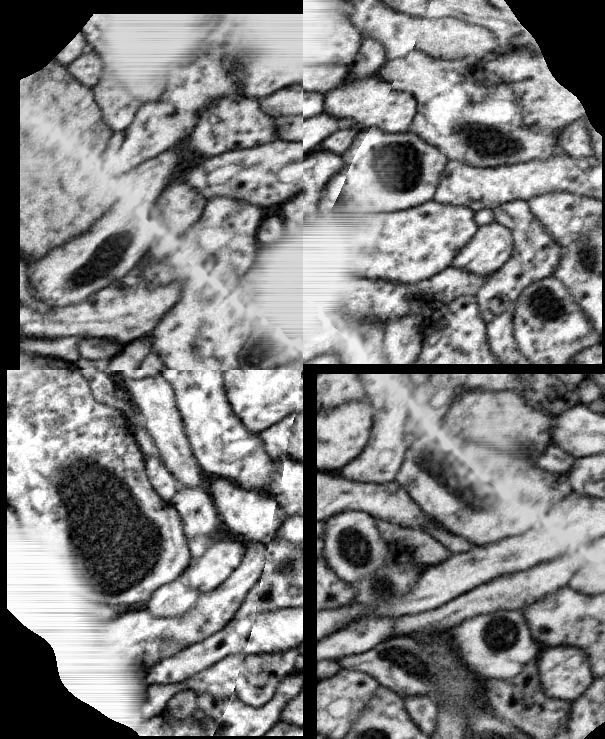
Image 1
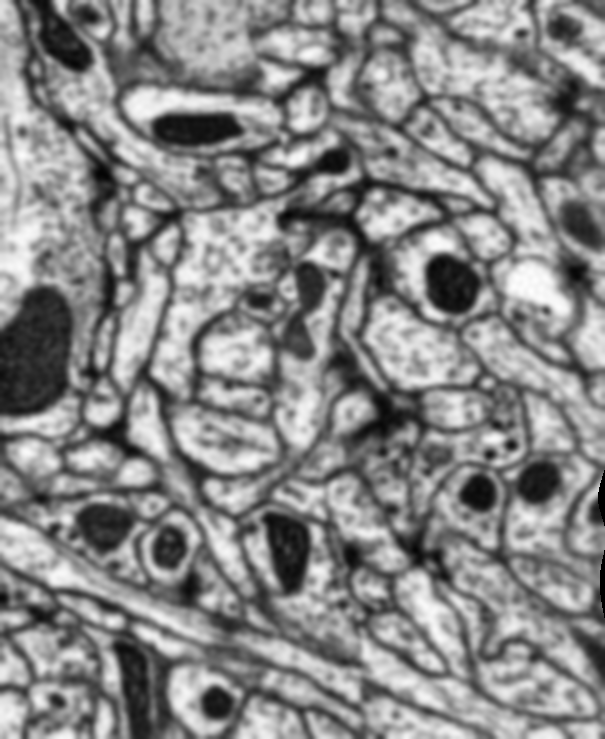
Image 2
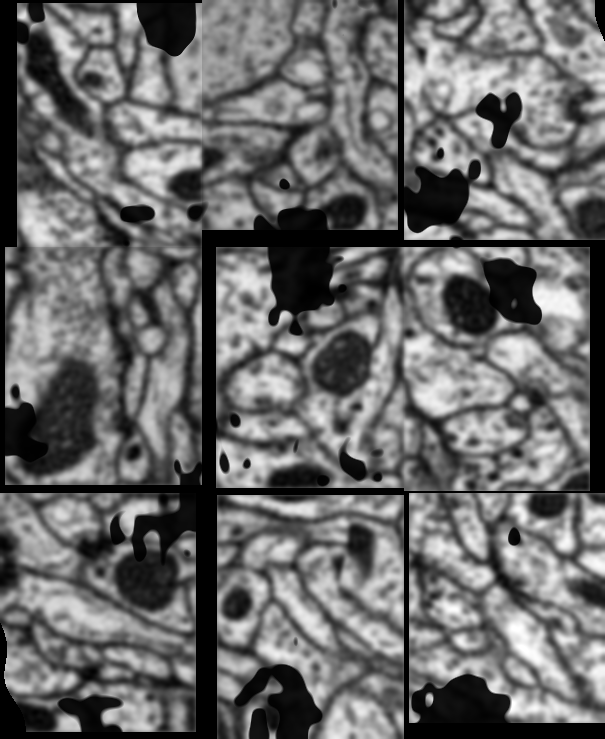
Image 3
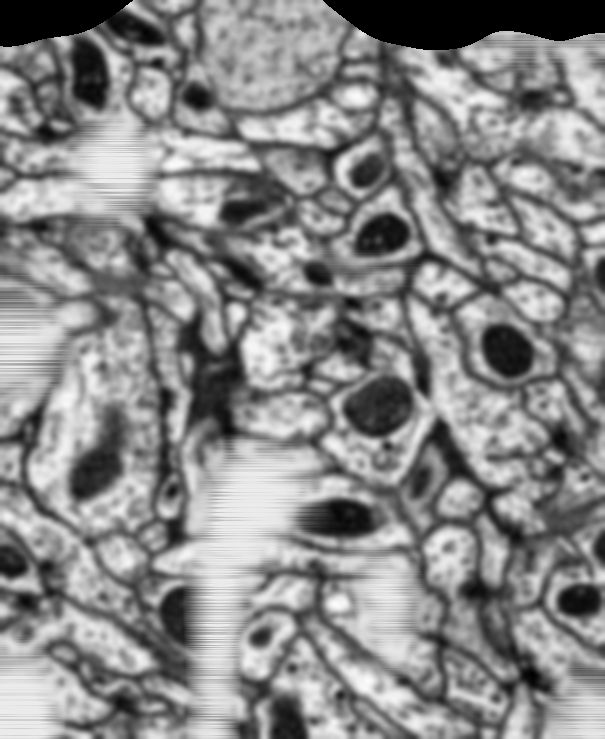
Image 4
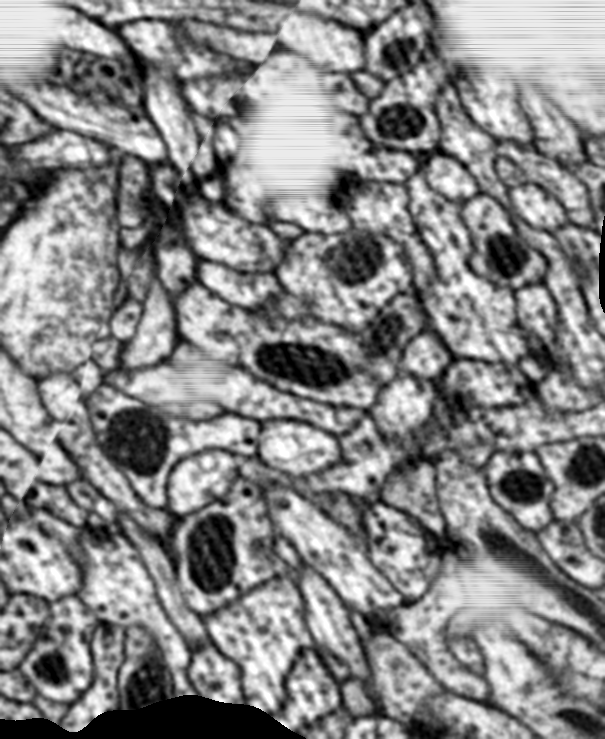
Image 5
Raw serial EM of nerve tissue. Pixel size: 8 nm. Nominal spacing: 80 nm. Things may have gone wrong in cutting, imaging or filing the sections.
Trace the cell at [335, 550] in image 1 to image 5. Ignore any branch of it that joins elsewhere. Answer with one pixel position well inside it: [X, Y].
[194, 484]

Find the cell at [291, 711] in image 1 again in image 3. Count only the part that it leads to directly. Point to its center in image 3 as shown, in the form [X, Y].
[127, 712]

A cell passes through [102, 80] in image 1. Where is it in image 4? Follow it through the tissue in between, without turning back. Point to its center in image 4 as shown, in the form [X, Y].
[354, 95]

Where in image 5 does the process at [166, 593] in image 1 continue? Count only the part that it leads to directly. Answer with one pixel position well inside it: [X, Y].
[62, 396]

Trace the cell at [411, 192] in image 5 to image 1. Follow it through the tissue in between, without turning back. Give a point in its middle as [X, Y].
[411, 245]

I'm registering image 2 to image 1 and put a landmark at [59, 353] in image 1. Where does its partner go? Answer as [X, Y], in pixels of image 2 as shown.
[113, 169]

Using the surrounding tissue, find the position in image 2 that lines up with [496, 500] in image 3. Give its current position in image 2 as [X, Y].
[431, 490]

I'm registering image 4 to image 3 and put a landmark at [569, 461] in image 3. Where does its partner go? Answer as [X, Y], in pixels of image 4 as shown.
[599, 514]

